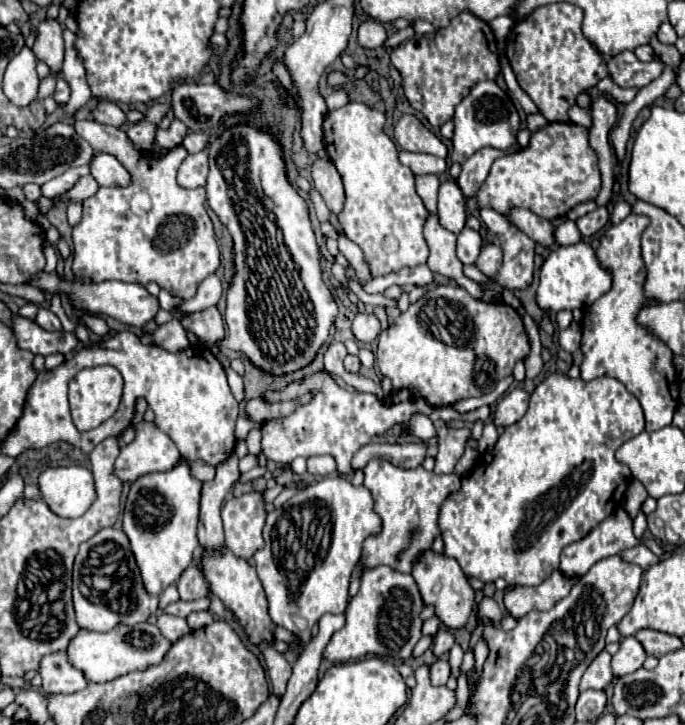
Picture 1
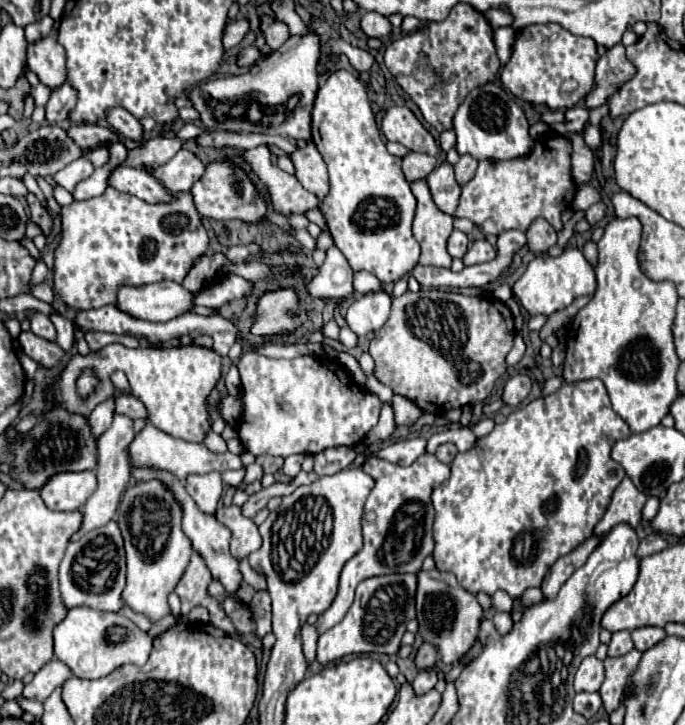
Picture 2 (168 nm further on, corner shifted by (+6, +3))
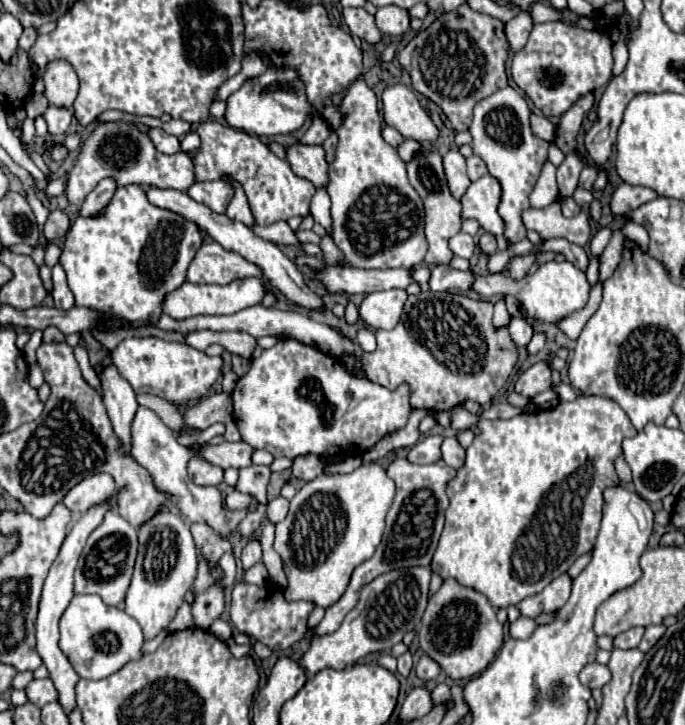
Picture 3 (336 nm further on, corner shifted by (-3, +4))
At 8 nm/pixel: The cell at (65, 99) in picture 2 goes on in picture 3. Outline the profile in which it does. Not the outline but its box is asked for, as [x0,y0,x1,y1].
[44,106,72,136]

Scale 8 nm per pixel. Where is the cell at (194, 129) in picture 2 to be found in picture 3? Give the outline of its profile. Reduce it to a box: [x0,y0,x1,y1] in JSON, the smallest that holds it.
[192,119,316,226]

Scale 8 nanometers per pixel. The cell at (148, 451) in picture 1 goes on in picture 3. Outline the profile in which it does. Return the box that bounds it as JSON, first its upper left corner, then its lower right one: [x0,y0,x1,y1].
[192,442,252,468]

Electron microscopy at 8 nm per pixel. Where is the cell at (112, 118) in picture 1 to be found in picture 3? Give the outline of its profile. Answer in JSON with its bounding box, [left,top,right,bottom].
[148,128,180,154]

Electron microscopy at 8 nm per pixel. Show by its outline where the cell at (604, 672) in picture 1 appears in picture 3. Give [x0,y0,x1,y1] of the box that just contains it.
[580,662,612,688]

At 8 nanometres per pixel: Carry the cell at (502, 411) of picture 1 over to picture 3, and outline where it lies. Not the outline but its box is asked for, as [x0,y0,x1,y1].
[516,362,552,398]

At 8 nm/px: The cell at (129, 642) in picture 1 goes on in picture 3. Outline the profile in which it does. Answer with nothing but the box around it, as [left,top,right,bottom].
[60,596,144,680]

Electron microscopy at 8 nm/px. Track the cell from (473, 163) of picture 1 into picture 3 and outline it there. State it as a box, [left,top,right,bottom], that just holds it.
[468,154,488,180]

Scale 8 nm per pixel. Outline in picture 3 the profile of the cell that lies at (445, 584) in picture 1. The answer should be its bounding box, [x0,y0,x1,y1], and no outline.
[418,578,502,680]

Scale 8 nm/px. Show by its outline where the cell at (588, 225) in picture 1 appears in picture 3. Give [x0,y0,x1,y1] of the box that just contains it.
[610,184,658,216]

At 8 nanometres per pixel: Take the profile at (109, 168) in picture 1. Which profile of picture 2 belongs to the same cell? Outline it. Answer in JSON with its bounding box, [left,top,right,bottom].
[109,165,175,203]

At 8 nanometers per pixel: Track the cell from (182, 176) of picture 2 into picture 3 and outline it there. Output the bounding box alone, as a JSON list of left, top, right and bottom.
[66,122,196,206]

